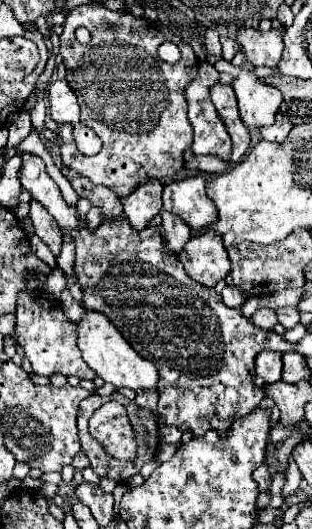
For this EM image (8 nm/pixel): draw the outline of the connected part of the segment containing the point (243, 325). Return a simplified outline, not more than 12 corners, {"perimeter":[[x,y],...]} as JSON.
{"perimeter":[[41,157],[21,187],[71,233],[99,311],[159,371],[159,421],[219,437],[293,351],[193,281],[159,227],[79,227]]}

